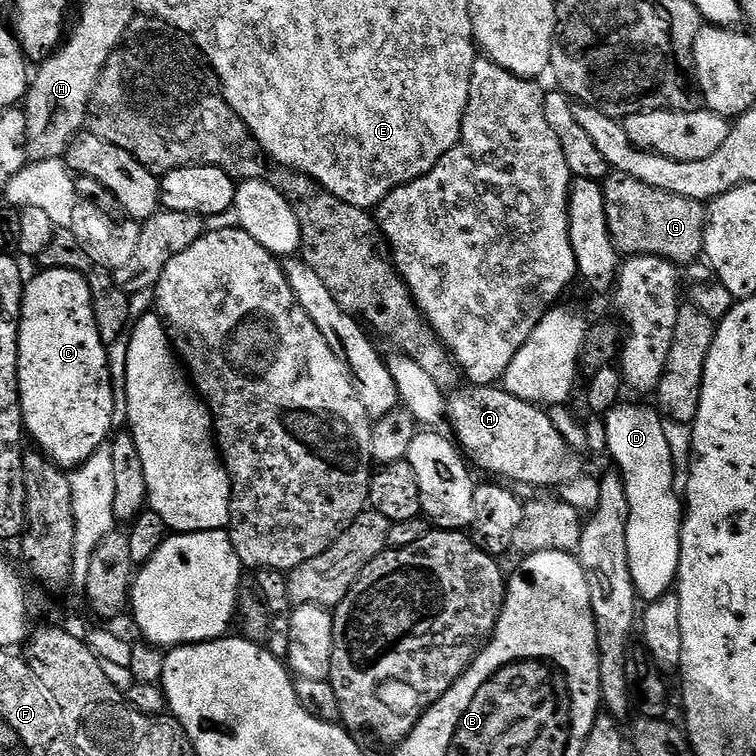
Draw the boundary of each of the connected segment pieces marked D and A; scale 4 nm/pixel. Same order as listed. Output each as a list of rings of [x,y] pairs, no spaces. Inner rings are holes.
[[[621,402],[603,417],[608,435],[608,452],[624,477],[624,489],[630,506],[626,526],[626,550],[630,558],[630,574],[634,578],[637,597],[641,601],[657,600],[673,591],[680,569],[680,535],[684,532],[684,510],[681,493],[676,487],[676,471],[672,465],[670,442],[666,442],[664,420],[655,407]]]
[[[478,384],[457,387],[447,397],[446,420],[449,425],[452,423],[451,435],[460,451],[477,469],[480,467],[482,471],[489,472],[492,475],[489,477],[501,478],[513,485],[529,484],[532,488],[559,490],[564,483],[578,478],[585,471],[581,453],[569,446],[566,438],[562,438],[562,434],[558,434],[551,415],[541,405],[518,398],[503,386]]]

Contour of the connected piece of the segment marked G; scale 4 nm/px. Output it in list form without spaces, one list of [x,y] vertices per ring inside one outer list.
[[[613,171],[602,181],[606,198],[606,222],[614,246],[631,256],[654,255],[677,266],[701,259],[704,251],[704,228],[708,225],[705,205],[698,200],[682,198],[654,186],[646,186],[629,176]]]

